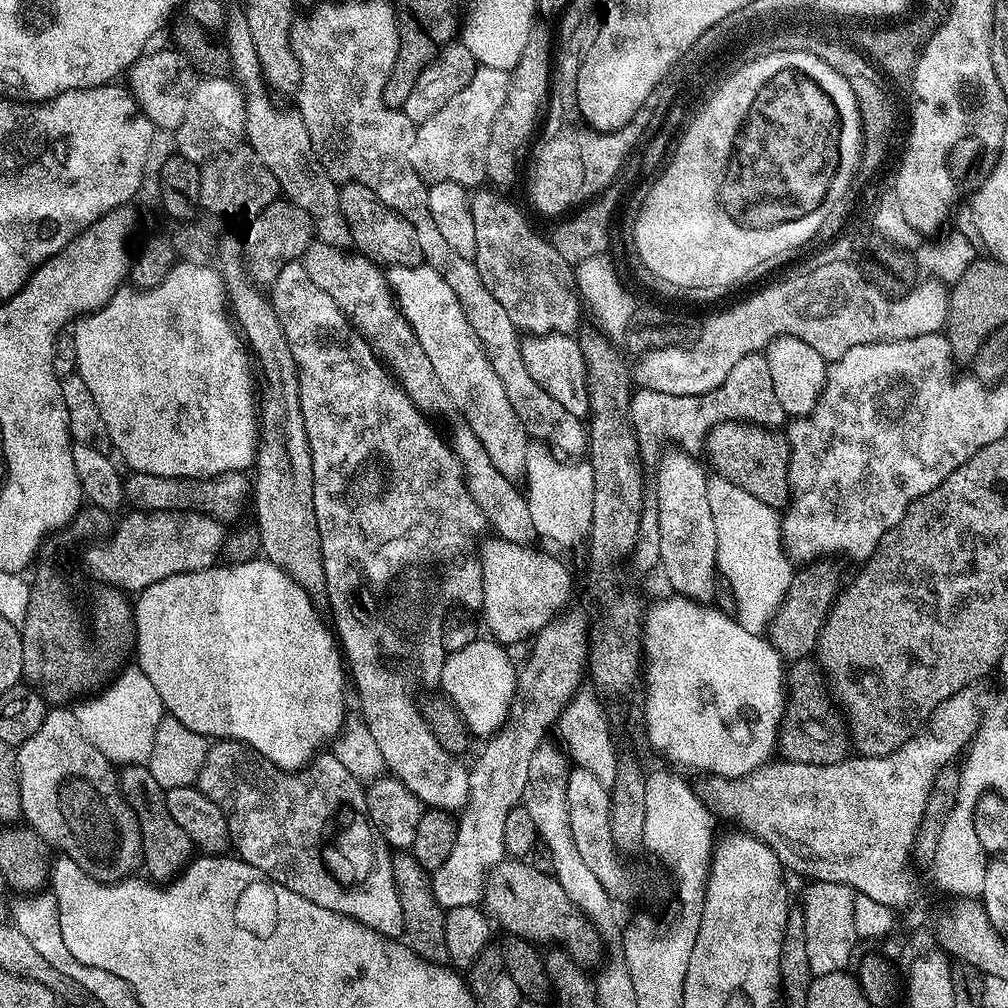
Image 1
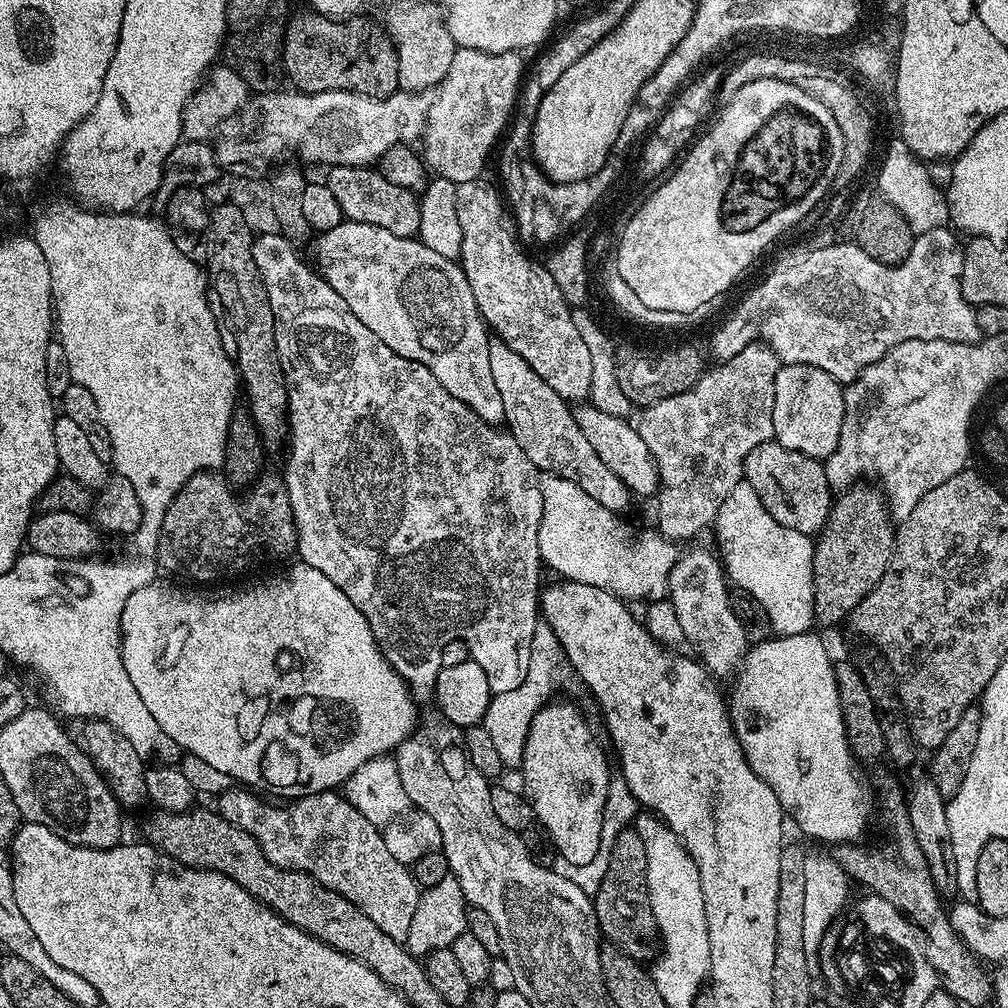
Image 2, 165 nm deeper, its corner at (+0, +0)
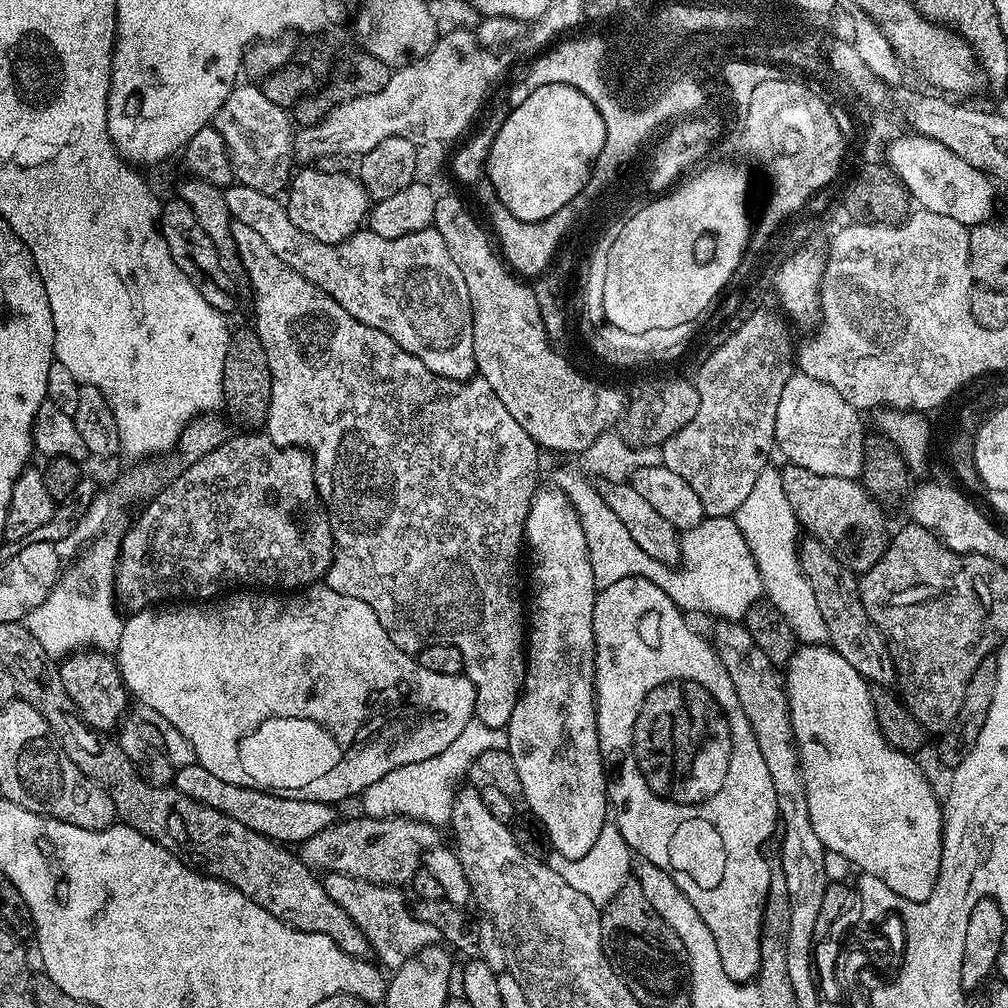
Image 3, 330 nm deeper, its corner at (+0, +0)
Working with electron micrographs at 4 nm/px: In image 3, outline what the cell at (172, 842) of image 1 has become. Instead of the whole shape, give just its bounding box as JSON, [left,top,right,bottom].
[59,649,130,734]

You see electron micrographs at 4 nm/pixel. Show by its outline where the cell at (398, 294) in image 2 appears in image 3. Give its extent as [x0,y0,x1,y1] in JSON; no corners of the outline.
[223,182,477,380]

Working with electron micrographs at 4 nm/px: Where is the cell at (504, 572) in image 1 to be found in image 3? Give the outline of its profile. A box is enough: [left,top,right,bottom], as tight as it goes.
[594,576,778,982]

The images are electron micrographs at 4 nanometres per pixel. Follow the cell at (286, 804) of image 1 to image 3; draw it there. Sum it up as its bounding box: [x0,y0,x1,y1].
[326,872,441,966]

